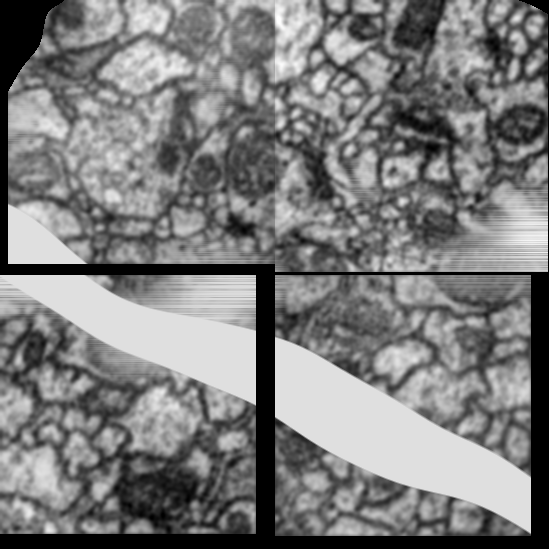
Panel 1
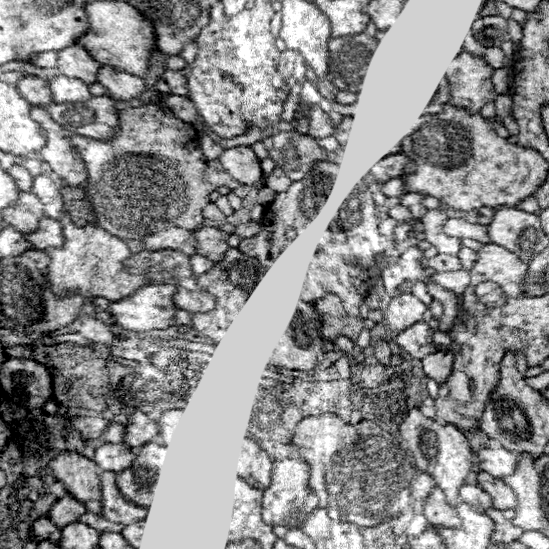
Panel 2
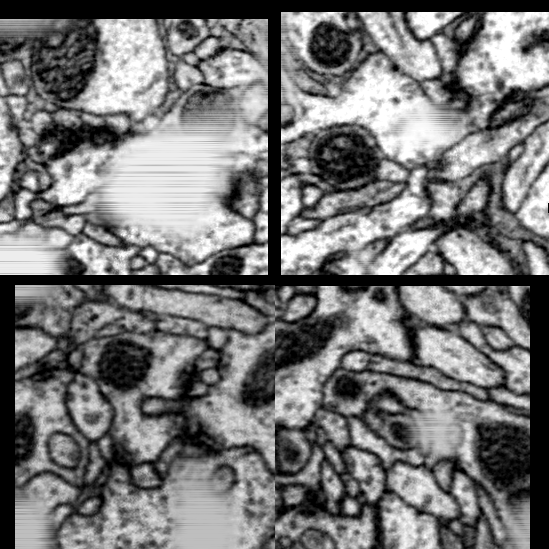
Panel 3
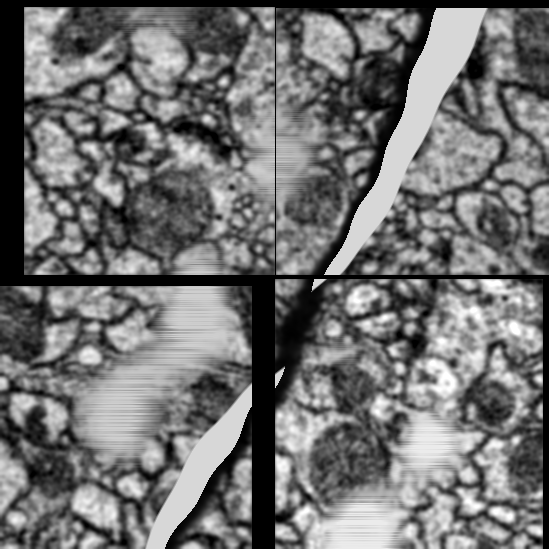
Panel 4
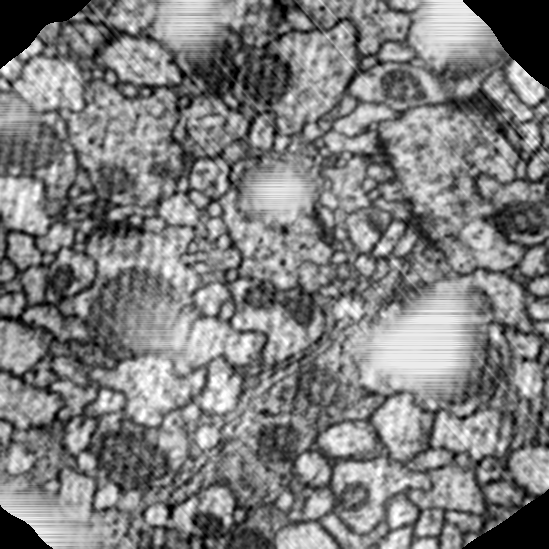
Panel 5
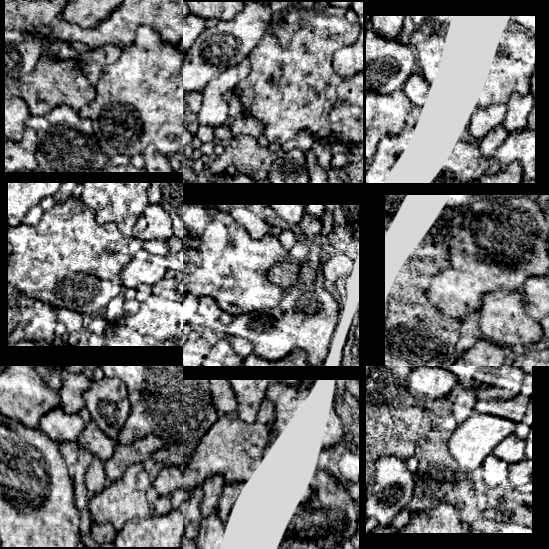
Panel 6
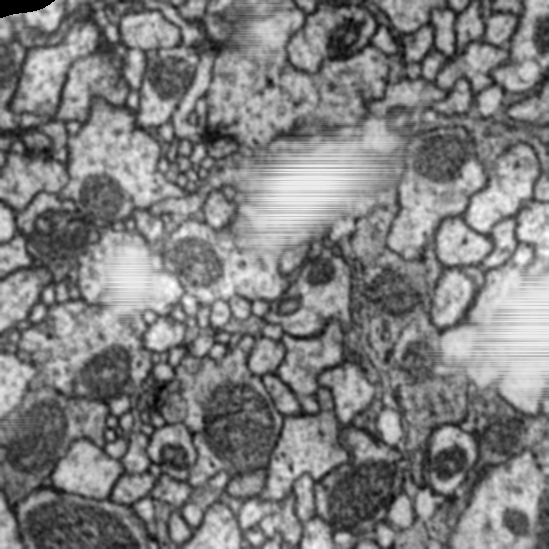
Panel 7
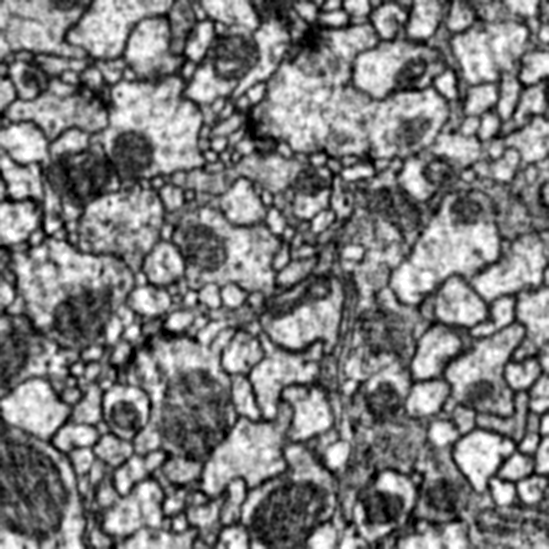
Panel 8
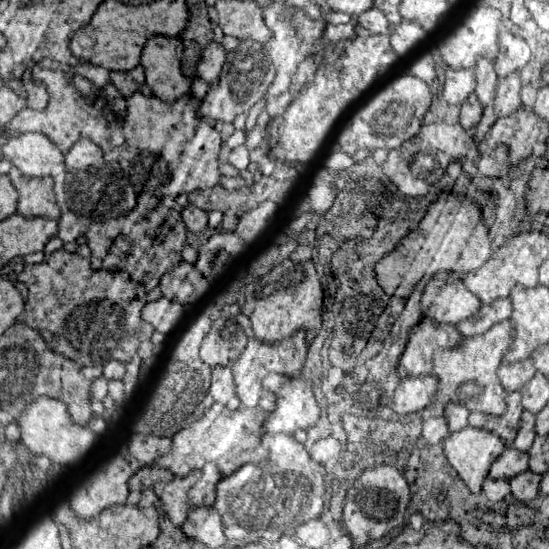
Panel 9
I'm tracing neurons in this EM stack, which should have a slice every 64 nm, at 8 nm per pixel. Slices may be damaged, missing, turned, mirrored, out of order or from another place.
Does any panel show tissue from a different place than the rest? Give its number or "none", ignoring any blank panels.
3

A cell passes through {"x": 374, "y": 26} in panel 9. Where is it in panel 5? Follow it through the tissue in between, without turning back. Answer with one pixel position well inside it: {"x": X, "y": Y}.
{"x": 529, "y": 134}

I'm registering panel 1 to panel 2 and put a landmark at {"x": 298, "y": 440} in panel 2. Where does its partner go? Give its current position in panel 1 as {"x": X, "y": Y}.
{"x": 407, "y": 307}

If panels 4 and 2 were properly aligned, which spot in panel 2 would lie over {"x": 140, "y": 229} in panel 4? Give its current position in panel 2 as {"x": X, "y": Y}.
{"x": 101, "y": 207}

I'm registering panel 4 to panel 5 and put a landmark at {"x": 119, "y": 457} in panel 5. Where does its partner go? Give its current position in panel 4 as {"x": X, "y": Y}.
{"x": 4, "y": 313}

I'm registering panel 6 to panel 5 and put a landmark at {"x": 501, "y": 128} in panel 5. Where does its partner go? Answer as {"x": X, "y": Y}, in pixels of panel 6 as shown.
{"x": 317, "y": 7}

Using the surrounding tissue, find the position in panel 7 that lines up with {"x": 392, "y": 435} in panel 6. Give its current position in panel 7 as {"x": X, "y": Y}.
{"x": 441, "y": 401}

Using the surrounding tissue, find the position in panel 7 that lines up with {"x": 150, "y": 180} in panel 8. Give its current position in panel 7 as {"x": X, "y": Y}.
{"x": 127, "y": 222}

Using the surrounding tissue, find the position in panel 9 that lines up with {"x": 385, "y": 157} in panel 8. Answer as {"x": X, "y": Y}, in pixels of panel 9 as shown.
{"x": 368, "y": 143}

